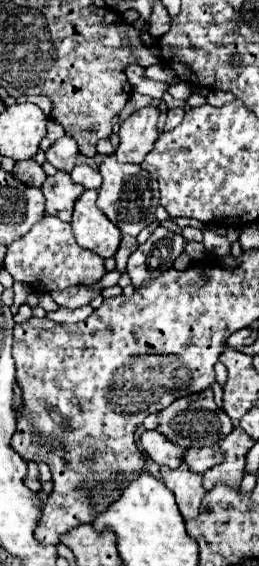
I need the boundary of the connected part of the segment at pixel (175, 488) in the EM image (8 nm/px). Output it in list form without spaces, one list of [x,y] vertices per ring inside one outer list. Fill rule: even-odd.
[[[184,463],[178,469],[162,467],[160,475],[162,475],[162,481],[166,483],[166,487],[174,493],[178,509],[180,509],[184,521],[196,519],[200,501],[206,495],[200,475],[190,473],[188,467],[184,467]]]

